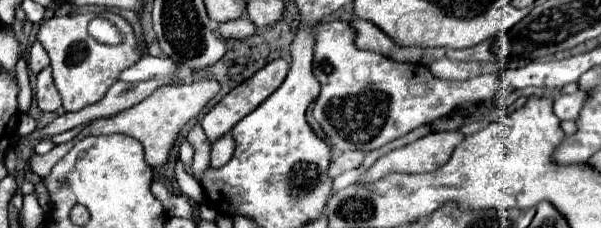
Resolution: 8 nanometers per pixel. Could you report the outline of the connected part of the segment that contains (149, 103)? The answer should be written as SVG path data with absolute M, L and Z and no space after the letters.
M201 80L201 82L191 82L191 84L169 84L169 86L161 86L157 88L149 98L145 98L143 102L135 104L133 108L127 108L125 112L119 112L111 118L101 118L101 120L93 120L89 122L73 140L65 142L65 144L59 144L55 146L51 152L47 152L45 156L39 156L39 154L33 154L31 156L31 168L35 174L39 174L41 178L45 178L51 168L79 142L83 140L85 136L99 136L99 134L127 134L127 136L133 136L137 138L143 148L145 148L145 160L149 166L153 168L161 168L167 158L169 158L169 150L179 134L179 130L191 120L195 118L203 106L219 92L219 82L217 80Z

